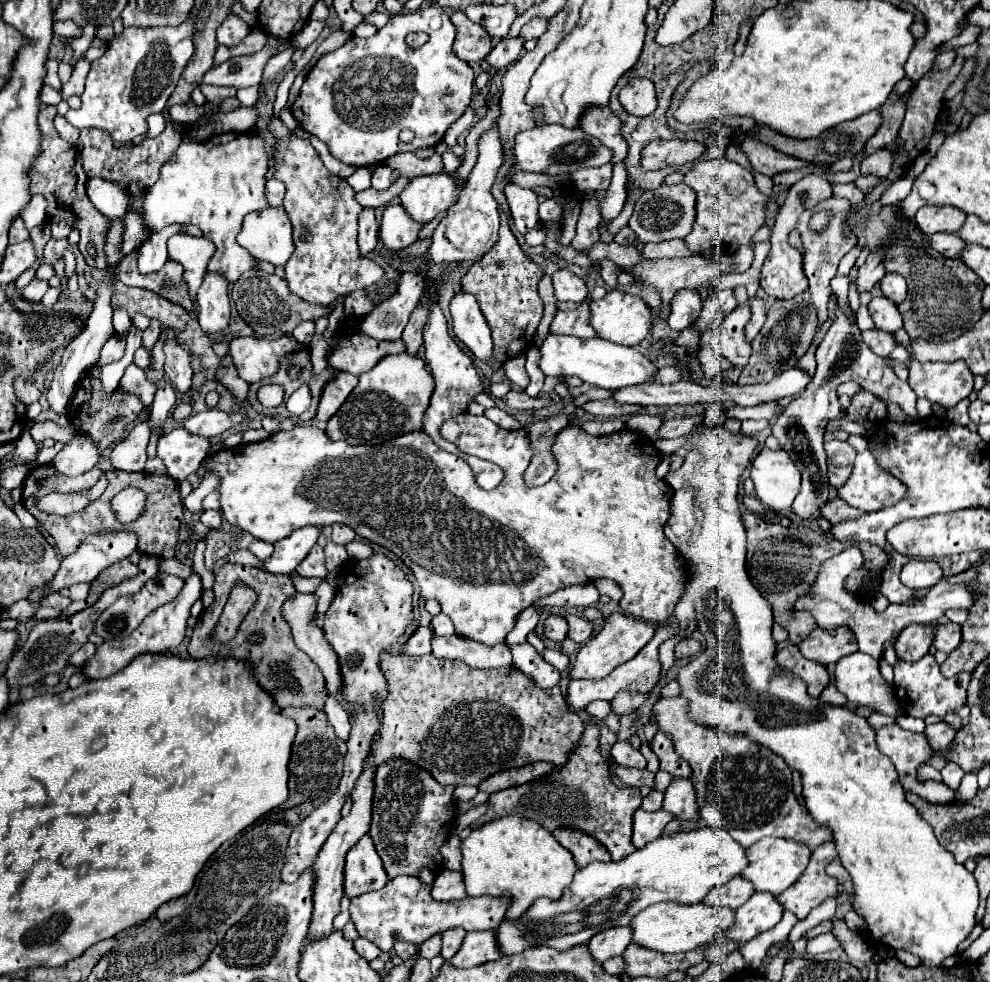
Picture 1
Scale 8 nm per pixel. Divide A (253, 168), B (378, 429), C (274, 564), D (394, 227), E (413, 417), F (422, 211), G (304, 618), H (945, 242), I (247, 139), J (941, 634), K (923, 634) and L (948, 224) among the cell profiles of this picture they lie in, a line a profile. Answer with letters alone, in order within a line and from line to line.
A I
B E
C
D
F
G
H
J
K
L

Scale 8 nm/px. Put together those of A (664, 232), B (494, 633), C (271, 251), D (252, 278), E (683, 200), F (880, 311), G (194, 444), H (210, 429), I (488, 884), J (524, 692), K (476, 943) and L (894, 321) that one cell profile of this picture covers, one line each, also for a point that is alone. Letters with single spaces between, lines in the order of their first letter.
A E
B
C
D
F L
G
H
I
J
K

